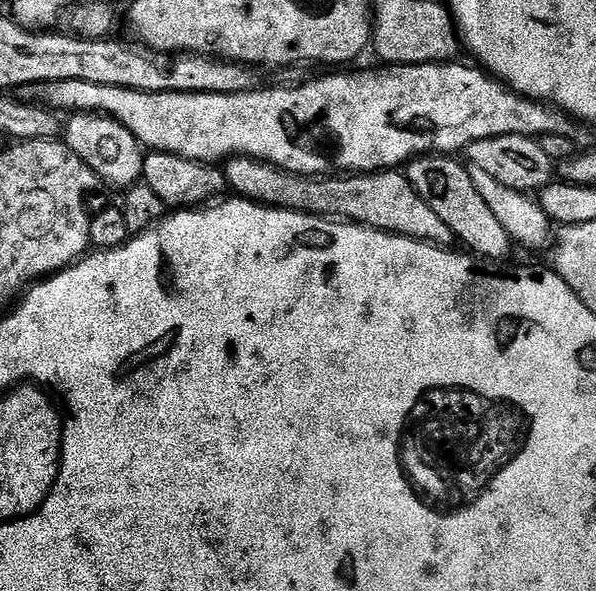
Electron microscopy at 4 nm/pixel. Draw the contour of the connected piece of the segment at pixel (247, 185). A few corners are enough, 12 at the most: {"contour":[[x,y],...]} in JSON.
{"contour":[[259,159],[225,186],[303,211],[452,248],[451,228],[400,170],[307,179]]}

